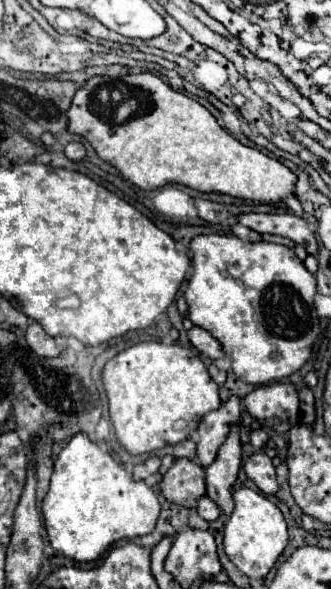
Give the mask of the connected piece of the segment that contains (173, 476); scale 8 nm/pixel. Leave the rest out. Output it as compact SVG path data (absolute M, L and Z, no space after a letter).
M178 458L174 466L164 474L160 490L168 502L194 508L200 496L206 494L204 468L188 458Z

